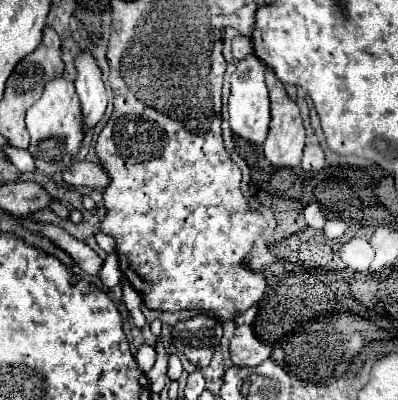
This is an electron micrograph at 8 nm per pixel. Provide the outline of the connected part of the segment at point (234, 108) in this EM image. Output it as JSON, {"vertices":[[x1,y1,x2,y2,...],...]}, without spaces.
{"vertices":[[245,56,237,62,235,72,231,74,231,94,229,94,229,126,231,130,251,142,263,144,269,130,269,94,265,84,265,66,255,56]]}

